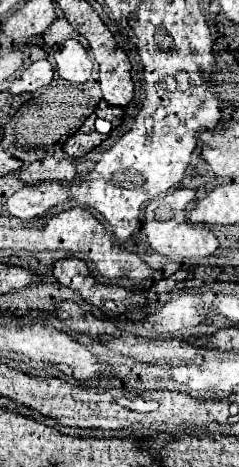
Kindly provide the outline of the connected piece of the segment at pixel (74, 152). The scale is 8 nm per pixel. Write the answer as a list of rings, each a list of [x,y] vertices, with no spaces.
[[[95,113],[89,115],[89,117],[85,119],[85,123],[77,129],[77,133],[73,133],[73,135],[65,141],[63,151],[65,151],[67,155],[71,155],[71,157],[81,157],[81,155],[89,153],[91,149],[95,149],[103,139],[107,139],[107,135],[103,135],[103,133],[99,133],[99,131],[95,129],[95,117],[97,117]]]

